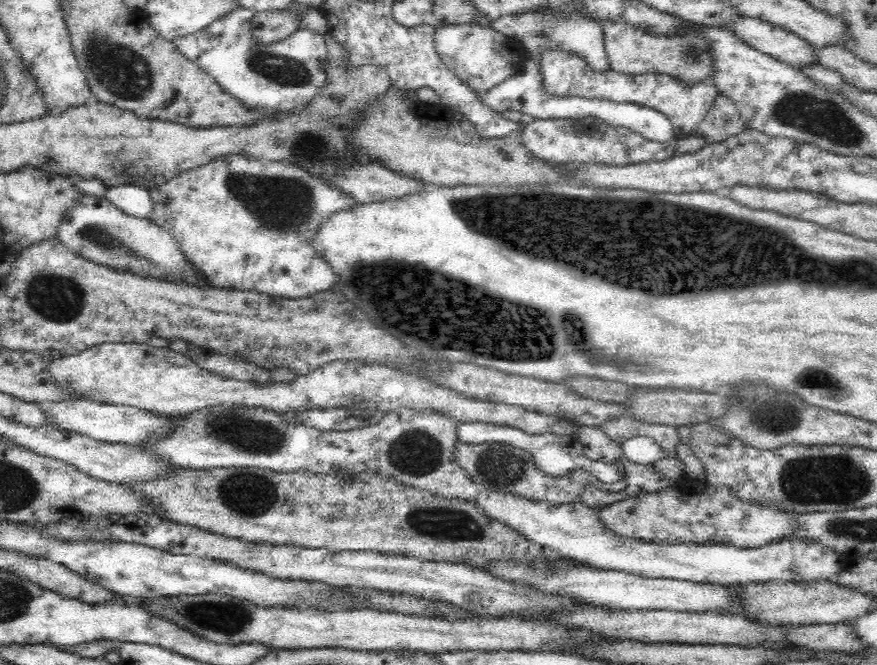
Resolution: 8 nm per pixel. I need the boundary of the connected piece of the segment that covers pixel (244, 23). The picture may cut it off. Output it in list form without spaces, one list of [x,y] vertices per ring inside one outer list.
[[[241,7],[230,14],[216,18],[202,31],[174,38],[182,55],[216,79],[222,89],[246,108],[276,114],[294,113],[311,103],[318,92],[329,84],[328,47],[323,35],[298,29],[278,42],[256,44],[251,37],[253,11]]]

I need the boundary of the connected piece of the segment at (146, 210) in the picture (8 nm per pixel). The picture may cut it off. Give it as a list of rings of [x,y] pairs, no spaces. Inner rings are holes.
[[[136,185],[110,187],[104,198],[129,215],[143,219],[150,218],[154,206],[149,190]]]

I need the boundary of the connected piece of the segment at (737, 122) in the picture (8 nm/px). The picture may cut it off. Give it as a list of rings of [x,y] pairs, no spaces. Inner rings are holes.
[[[718,92],[712,104],[702,120],[693,126],[692,132],[688,132],[689,135],[704,138],[705,144],[708,145],[740,136],[750,129],[742,120],[734,100],[728,95]]]

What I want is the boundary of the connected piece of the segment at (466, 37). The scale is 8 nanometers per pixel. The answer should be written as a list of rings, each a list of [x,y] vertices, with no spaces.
[[[480,24],[435,27],[434,44],[442,62],[453,75],[468,83],[477,93],[488,92],[520,72],[524,65],[522,47],[516,40],[496,29],[486,29]]]

